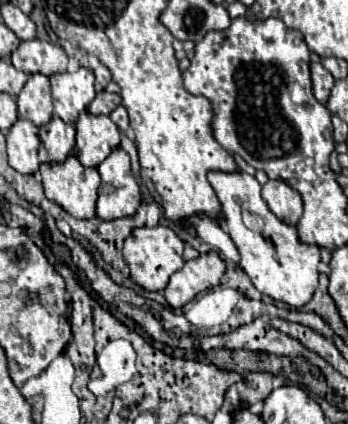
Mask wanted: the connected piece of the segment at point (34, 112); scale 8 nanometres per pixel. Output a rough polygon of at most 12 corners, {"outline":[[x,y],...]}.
{"outline":[[29,74],[17,94],[19,118],[43,126],[53,116],[45,74]]}

